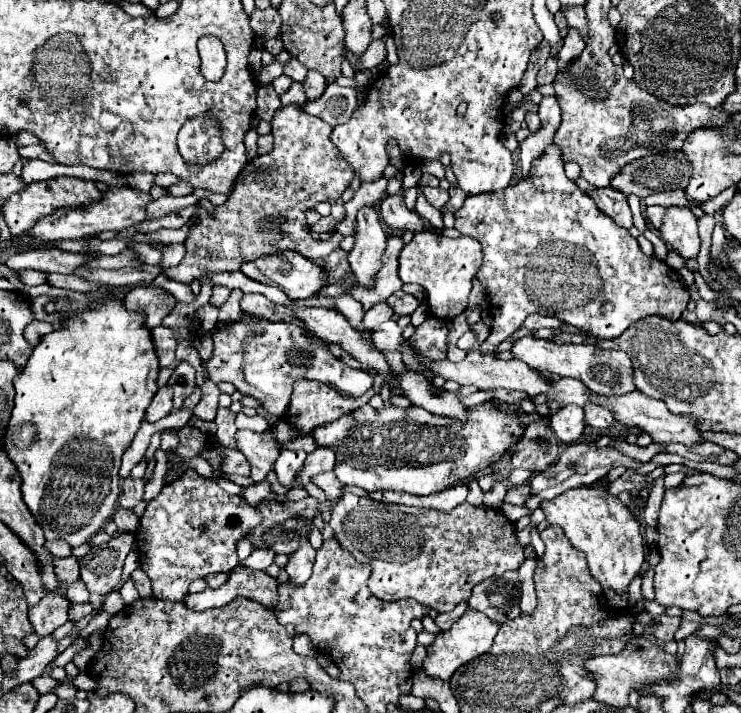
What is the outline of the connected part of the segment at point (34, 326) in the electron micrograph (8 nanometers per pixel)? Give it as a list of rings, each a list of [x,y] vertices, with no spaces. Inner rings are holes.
[[[31,321],[29,327],[25,327],[25,339],[29,345],[37,345],[39,339],[45,335],[45,333],[50,333],[53,331],[52,325],[50,323],[45,323],[45,321]]]

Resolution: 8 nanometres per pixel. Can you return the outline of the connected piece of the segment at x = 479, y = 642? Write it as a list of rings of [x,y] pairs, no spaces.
[[[467,609],[463,613],[463,617],[449,631],[437,635],[435,641],[431,643],[431,647],[427,649],[427,657],[423,661],[425,673],[431,677],[441,677],[443,681],[449,681],[449,675],[453,675],[453,671],[457,671],[457,667],[465,665],[467,661],[471,661],[491,649],[491,643],[493,643],[497,631],[499,631],[499,623],[491,621],[487,615]]]

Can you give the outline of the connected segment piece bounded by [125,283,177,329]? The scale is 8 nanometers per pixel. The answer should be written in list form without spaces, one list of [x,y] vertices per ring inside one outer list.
[[[137,285],[129,291],[129,295],[125,297],[125,307],[127,309],[135,309],[135,311],[143,311],[147,315],[147,327],[153,329],[157,327],[165,315],[169,315],[173,311],[173,307],[177,305],[177,299],[163,291],[161,287],[155,285]]]

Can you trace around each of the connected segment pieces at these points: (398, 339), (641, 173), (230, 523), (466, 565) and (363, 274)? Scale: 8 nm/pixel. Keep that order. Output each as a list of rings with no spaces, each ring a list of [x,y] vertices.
[[[379,325],[373,329],[373,341],[377,343],[379,349],[399,351],[399,347],[403,343],[401,327],[399,325]]]
[[[683,151],[679,153],[659,153],[637,159],[625,165],[609,183],[611,189],[621,191],[623,195],[637,195],[645,199],[655,191],[685,189],[689,183],[689,163],[685,161]]]
[[[187,469],[179,479],[167,483],[161,493],[147,503],[145,515],[135,533],[135,543],[139,549],[139,565],[151,579],[151,589],[155,599],[183,601],[191,581],[207,577],[211,573],[229,573],[239,565],[235,545],[253,527],[261,523],[261,513],[257,507],[247,505],[239,495],[227,495],[213,479],[201,477],[195,469]]]
[[[343,493],[333,507],[333,515],[329,525],[333,527],[337,539],[343,547],[357,557],[361,563],[373,565],[373,573],[369,577],[369,591],[381,601],[399,601],[413,597],[421,605],[427,605],[439,613],[451,611],[457,603],[467,601],[471,595],[471,587],[477,583],[501,575],[509,569],[517,571],[525,561],[523,545],[517,541],[515,523],[511,523],[499,509],[481,505],[473,507],[463,503],[453,511],[437,511],[425,507],[405,507],[393,503],[379,503],[369,497],[359,497],[353,493]]]
[[[361,207],[357,213],[357,235],[355,247],[349,253],[351,271],[357,283],[371,289],[375,275],[381,269],[381,257],[385,253],[387,235],[383,231],[379,213],[373,207]]]

